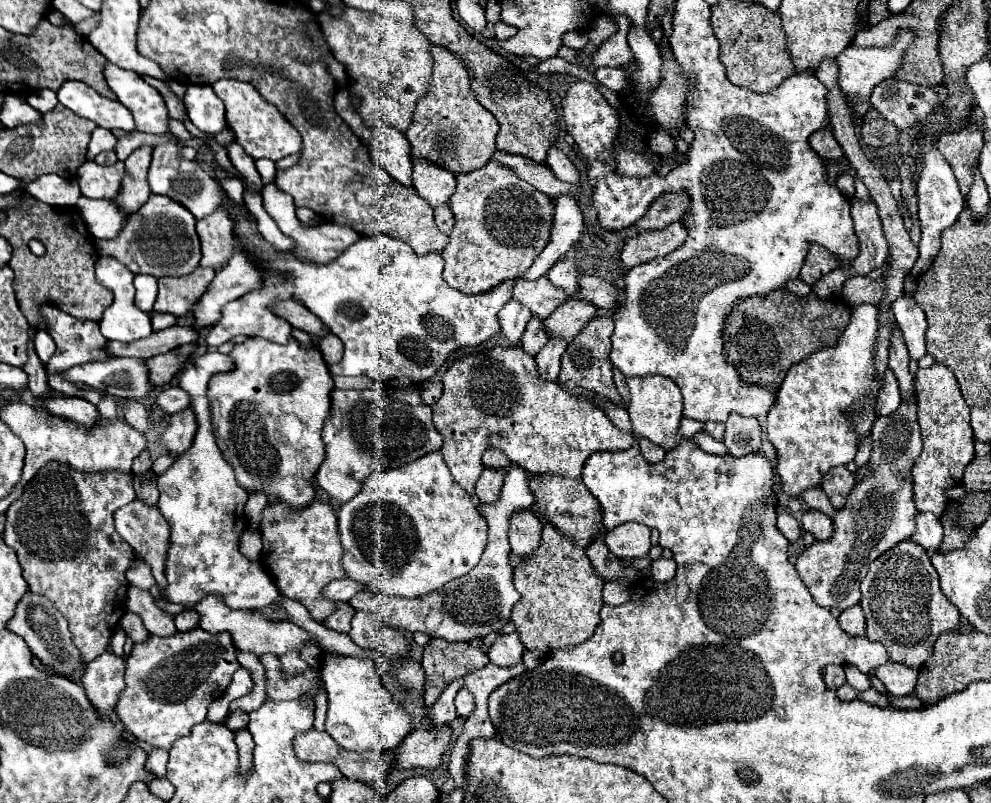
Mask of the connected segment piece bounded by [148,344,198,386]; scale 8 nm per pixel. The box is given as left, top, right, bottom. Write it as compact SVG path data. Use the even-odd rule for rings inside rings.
M186 344L180 348L174 348L172 352L154 356L148 360L148 368L150 368L150 380L156 386L164 386L168 384L178 370L182 370L184 362L194 354L198 344Z

